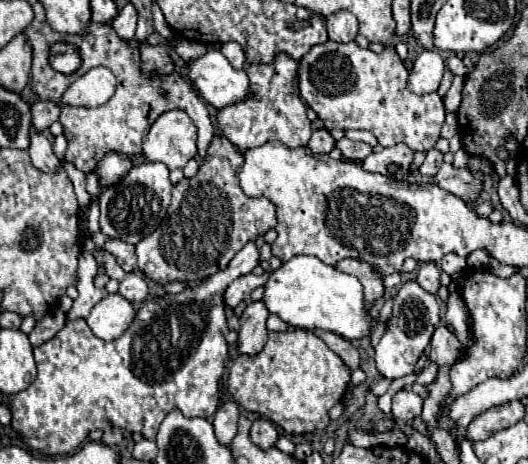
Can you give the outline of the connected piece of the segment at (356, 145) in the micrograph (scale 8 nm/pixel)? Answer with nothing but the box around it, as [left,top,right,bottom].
[336,138,372,162]

